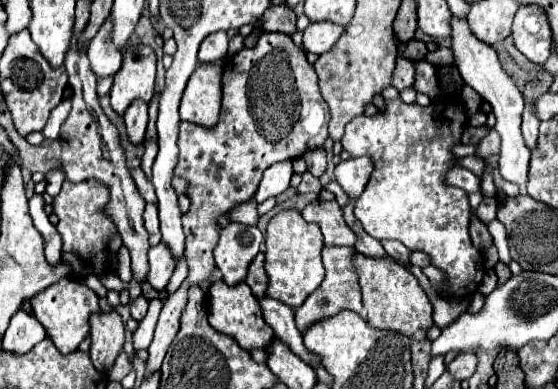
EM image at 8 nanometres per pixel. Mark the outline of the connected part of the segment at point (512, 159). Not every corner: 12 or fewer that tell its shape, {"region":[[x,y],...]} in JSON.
{"region":[[451,17],[463,81],[491,103],[501,135],[499,173],[525,187],[531,151],[523,95],[495,49]]}

